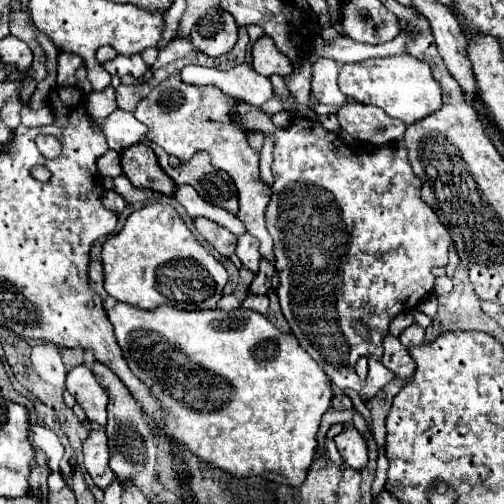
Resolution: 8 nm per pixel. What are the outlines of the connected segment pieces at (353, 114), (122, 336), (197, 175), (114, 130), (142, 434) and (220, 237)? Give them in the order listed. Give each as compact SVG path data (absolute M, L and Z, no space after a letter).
M345 103L338 110L340 126L356 140L370 142L376 146L384 146L390 142L398 142L404 138L406 124L386 116L376 106L366 104Z
M114 304L108 310L108 320L114 326L114 334L116 340L124 352L124 358L130 366L130 370L156 394L156 398L160 400L160 404L164 404L164 408L168 410L168 430L172 432L172 436L180 442L186 444L186 448L200 460L204 460L204 464L208 466L216 466L232 476L260 476L264 480L276 482L276 484L284 484L284 486L300 486L306 478L306 470L316 454L316 432L320 426L320 418L322 414L330 408L330 400L332 400L332 388L330 388L330 380L328 376L320 370L320 366L300 348L298 340L290 334L282 334L278 332L262 314L252 312L252 310L232 310L232 312L224 312L224 310L200 310L200 312L188 312L188 310L176 310L172 306L160 306L156 310L138 310L130 304Z
M196 152L192 160L180 164L178 168L166 166L166 174L178 186L190 184L208 204L234 214L238 212L238 194L234 182L224 170L216 170L210 164L208 152Z
M114 110L110 116L94 120L94 124L100 126L100 130L106 134L108 148L117 152L127 148L128 144L142 142L148 132L148 128L144 128L144 124L138 122L132 112L124 110Z
M94 360L92 372L108 394L106 436L110 450L110 468L122 484L128 484L128 480L132 480L132 484L136 484L136 488L140 488L140 492L144 492L144 496L152 500L156 496L156 488L160 488L160 480L156 472L156 442L150 428L150 420L148 416L144 416L140 404L132 398L130 390L118 380L118 376L110 368Z
M196 218L194 220L194 226L196 230L226 258L230 258L234 254L234 248L236 248L236 236L232 232L228 232L226 228L206 220L206 218Z

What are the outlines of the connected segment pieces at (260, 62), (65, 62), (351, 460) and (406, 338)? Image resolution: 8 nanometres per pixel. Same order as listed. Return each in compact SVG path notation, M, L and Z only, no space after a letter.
M262 36L252 44L252 66L262 76L278 74L286 78L294 70L290 60L276 48L270 36Z
M62 52L58 56L58 82L56 82L56 86L74 86L74 70L82 66L80 62L82 62L80 56Z
M348 426L342 434L338 434L334 438L334 442L336 442L336 448L338 448L340 456L344 458L346 468L362 470L366 466L366 462L368 462L366 442L364 442L362 434L354 426Z
M418 324L408 326L408 328L400 334L400 342L402 342L406 348L414 348L416 344L422 344L422 342L424 342L424 328L418 326Z

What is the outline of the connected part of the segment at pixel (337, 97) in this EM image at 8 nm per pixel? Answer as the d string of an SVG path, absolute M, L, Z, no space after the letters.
M318 58L312 64L312 92L320 104L342 106L346 102L346 96L340 92L336 84L336 76L338 76L338 62Z

